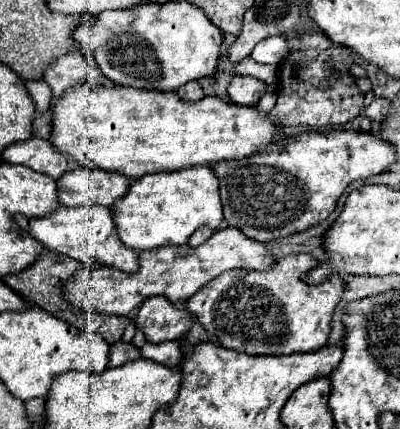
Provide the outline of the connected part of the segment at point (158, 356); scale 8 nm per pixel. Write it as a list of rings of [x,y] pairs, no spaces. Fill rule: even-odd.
[[[175,340],[161,342],[161,344],[149,344],[149,342],[145,342],[141,350],[143,350],[143,358],[155,360],[155,362],[165,364],[165,366],[179,366],[181,360],[183,360],[181,344],[175,342]]]

